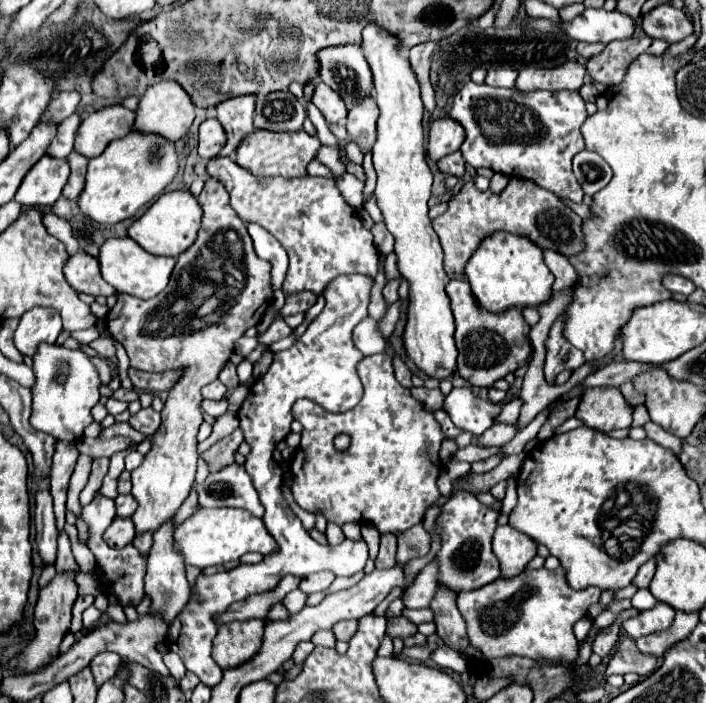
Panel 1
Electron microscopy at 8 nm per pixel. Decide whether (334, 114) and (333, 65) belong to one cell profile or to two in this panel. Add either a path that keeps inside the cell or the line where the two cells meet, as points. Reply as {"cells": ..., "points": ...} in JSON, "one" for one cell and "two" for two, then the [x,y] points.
{"cells":"two","points":[[317,82],[324,82],[328,87],[333,88],[343,98],[343,102],[349,106]]}

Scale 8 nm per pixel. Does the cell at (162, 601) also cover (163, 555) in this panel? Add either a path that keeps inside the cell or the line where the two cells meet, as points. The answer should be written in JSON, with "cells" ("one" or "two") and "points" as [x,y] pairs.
{"cells":"one","points":[[163,600]]}

